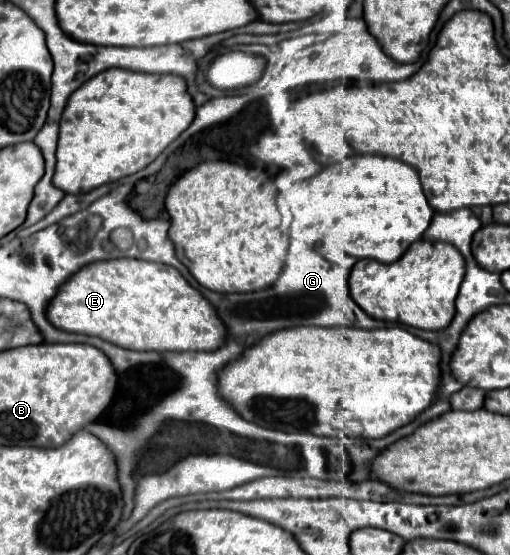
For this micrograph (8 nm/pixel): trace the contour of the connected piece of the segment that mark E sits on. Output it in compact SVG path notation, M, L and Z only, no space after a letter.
M133 258L99 260L77 270L49 302L47 320L59 330L97 336L129 350L217 350L225 340L225 326L213 306L173 266Z

